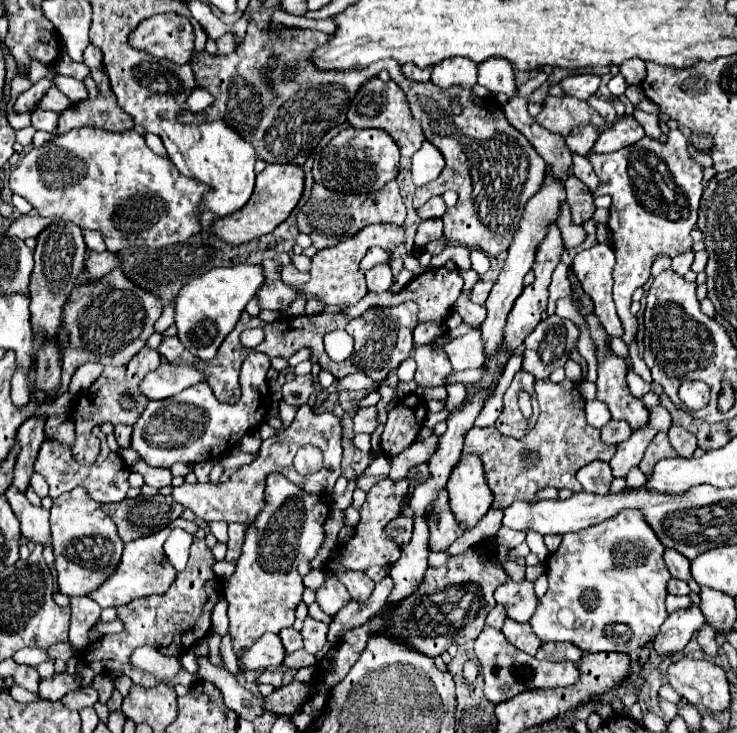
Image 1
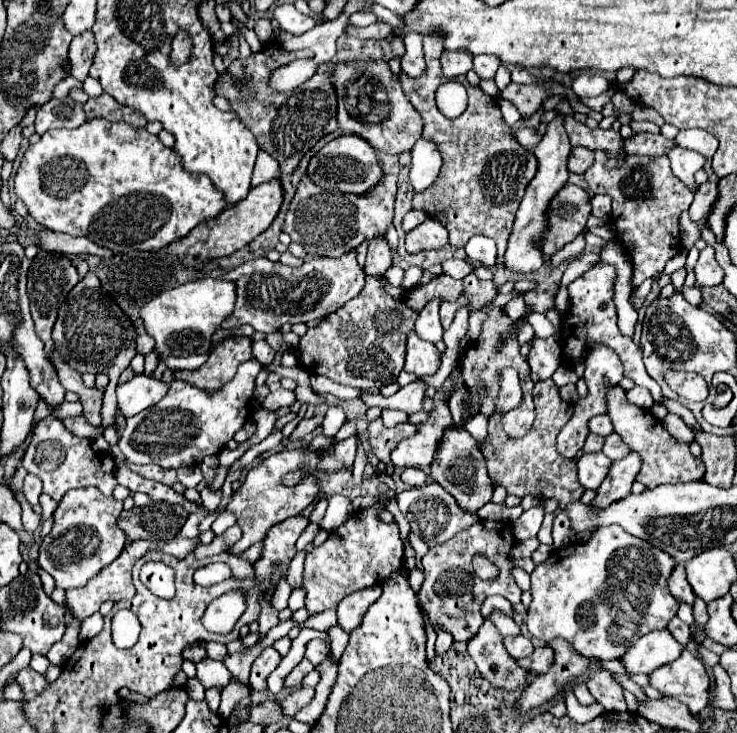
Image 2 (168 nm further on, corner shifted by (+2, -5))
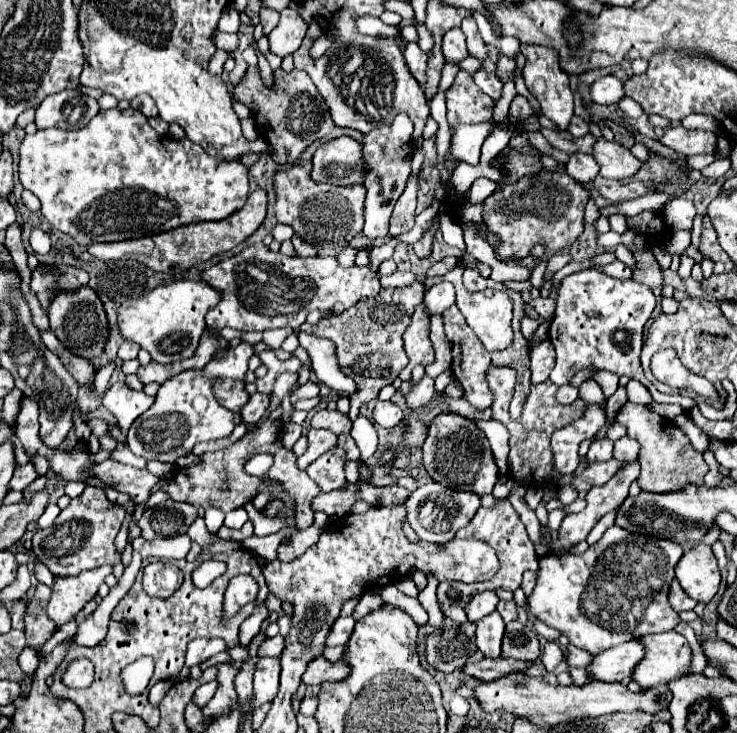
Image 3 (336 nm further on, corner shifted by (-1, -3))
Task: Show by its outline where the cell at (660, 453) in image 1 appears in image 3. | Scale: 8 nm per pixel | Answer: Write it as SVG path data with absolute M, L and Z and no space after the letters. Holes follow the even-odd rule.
M625 403L621 407L621 411L617 413L617 421L625 425L627 435L637 439L641 445L641 451L639 451L641 473L637 477L641 491L665 493L665 491L679 491L685 485L703 487L703 477L709 471L709 467L703 459L703 453L693 449L687 435L679 427L675 427L671 421L657 415L649 407L633 405L633 403Z

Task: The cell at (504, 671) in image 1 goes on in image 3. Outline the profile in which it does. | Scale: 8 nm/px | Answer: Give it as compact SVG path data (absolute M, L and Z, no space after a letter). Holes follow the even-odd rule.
M489 613L481 621L477 621L477 647L483 651L485 657L499 657L501 655L501 639L505 631L505 621L501 615Z

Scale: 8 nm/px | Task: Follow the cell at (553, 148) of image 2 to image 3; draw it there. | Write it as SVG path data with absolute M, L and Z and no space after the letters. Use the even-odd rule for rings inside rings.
M521 45L521 53L527 59L523 67L523 79L529 93L541 103L541 113L549 117L553 123L557 123L561 131L565 131L573 117L573 93L569 89L569 75L559 67L557 51L539 45Z

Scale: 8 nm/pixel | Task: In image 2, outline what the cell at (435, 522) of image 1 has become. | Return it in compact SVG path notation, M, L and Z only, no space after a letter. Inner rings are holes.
M426 483L424 487L416 487L416 489L406 489L398 495L398 507L402 511L402 515L406 515L412 531L420 531L422 539L426 541L428 547L434 545L442 545L444 541L448 541L450 537L454 537L454 533L474 525L480 521L480 517L476 513L466 513L458 507L458 503L454 501L454 497L450 497L448 491L444 491L438 483Z

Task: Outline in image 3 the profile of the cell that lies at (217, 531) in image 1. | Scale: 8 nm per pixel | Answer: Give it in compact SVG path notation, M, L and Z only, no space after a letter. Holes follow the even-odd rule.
M239 507L237 511L229 511L229 513L225 515L225 527L239 529L245 521L247 521L247 511L245 511L243 507Z

